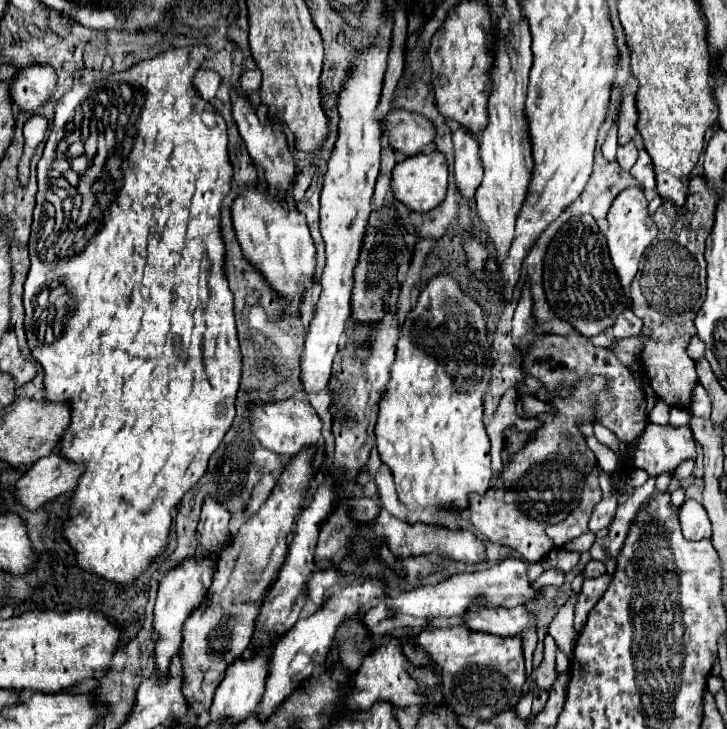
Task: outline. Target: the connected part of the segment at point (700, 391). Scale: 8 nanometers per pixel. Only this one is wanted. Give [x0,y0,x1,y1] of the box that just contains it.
[690,385,710,418]

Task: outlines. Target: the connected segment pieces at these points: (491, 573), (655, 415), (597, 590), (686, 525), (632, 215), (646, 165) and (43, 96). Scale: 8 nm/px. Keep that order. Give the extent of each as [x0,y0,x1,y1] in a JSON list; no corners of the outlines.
[[364,558,542,638],[649,398,670,425],[574,574,612,632],[680,500,710,540],[606,186,658,288],[632,150,656,190],[10,64,56,112]]

